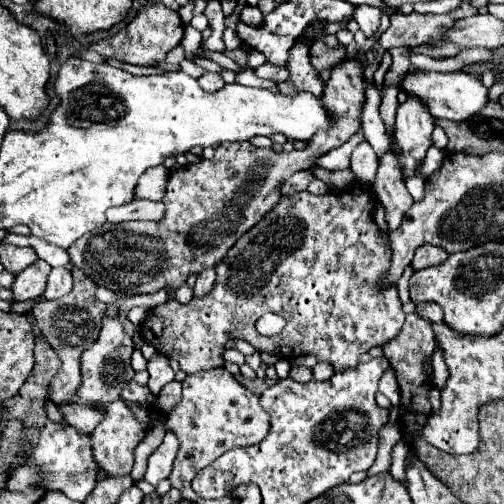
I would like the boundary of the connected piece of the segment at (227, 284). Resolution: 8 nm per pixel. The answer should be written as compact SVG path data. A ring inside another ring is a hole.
M356 182L355 186L341 190L341 196L327 194L315 196L307 190L283 196L279 204L259 222L251 232L241 236L227 256L217 264L215 288L203 296L193 298L189 304L169 300L149 310L143 322L145 338L153 344L159 342L171 348L169 358L175 358L185 374L205 372L223 366L225 336L247 340L257 352L269 352L279 358L315 356L317 362L327 362L335 372L359 366L361 354L367 354L375 346L383 346L395 334L401 332L405 312L397 294L397 284L381 286L383 276L391 268L391 252L379 236L379 228L373 222L373 192L369 186ZM275 312L287 320L287 326L279 336L261 336L255 330L255 322L265 314Z

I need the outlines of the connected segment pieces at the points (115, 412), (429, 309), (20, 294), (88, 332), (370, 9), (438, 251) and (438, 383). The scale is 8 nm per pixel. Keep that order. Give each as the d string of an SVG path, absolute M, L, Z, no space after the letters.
M123 400L111 402L107 406L105 420L93 430L93 454L99 466L109 474L109 476L123 476L131 472L133 466L133 450L135 446L145 438L145 426L135 420L131 410L125 406Z
M427 304L425 308L417 306L417 314L423 314L425 318L429 318L429 320L433 320L435 323L444 322L444 313L438 304Z
M43 260L33 262L29 268L25 268L13 284L15 300L33 300L39 294L43 294L43 288L47 288L47 276L51 272L51 266Z
M73 268L73 290L67 296L59 298L59 300L49 300L49 302L37 302L33 306L33 314L37 318L37 326L39 326L41 334L45 336L45 340L49 342L49 346L55 350L55 354L61 360L61 368L49 384L49 398L57 406L65 404L79 390L81 354L87 348L91 348L91 344L97 340L99 330L101 330L101 318L107 310L107 304L103 304L95 298L95 288L97 286L89 276L85 276L79 268Z
M359 6L355 10L355 20L359 24L359 28L365 32L367 38L373 38L379 30L379 20L381 20L381 10L375 6Z
M423 244L417 252L415 252L415 258L413 258L413 270L423 270L423 268L429 268L429 266L437 266L441 262L447 260L447 252L439 246L431 246L431 244Z
M438 344L432 355L432 366L434 370L432 383L437 388L442 389L447 382L449 372L444 362L442 350Z

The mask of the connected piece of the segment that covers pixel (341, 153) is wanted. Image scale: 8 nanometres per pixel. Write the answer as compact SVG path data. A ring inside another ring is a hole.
M361 130L355 134L355 136L351 136L343 146L339 146L339 148L333 148L331 152L327 152L325 156L321 156L315 164L317 166L321 166L321 168L327 168L327 170L347 170L351 164L349 164L349 160L351 160L351 152L353 152L353 148L359 144L359 142L363 142L365 140L365 136L361 134Z

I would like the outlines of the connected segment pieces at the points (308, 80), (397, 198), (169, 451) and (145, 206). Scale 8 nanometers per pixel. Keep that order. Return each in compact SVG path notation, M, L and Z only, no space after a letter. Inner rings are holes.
M315 22L309 24L305 36L301 36L293 48L291 48L291 60L287 60L285 68L289 70L289 80L277 84L277 88L283 94L295 94L299 90L309 90L315 96L323 94L325 82L319 76L319 72L315 72L315 68L311 68L311 58L309 58L309 48L311 48L311 40L323 36L323 28L327 22Z
M387 152L381 160L379 160L379 170L377 170L377 180L373 184L379 202L385 208L385 220L389 230L399 228L399 224L403 222L405 212L411 208L413 198L405 188L405 180L403 180L403 172L399 168L399 162L395 156L391 156L391 152Z
M167 432L163 444L148 458L144 479L157 488L161 480L169 478L177 452L179 452L179 440L175 432Z
M133 200L129 204L109 208L107 220L109 222L123 222L123 220L161 220L165 214L165 206L161 202L149 202L149 200Z

